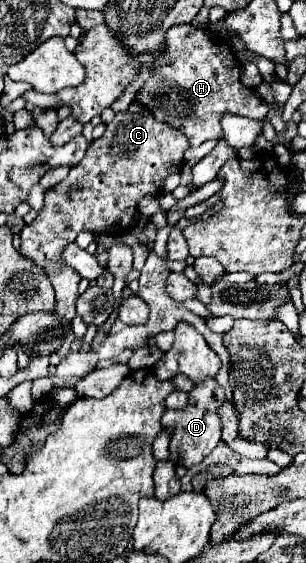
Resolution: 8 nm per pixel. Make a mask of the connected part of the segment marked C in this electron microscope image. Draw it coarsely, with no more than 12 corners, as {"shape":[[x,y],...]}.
{"shape":[[139,101],[115,113],[21,229],[55,313],[81,277],[79,231],[127,233],[189,143]]}

